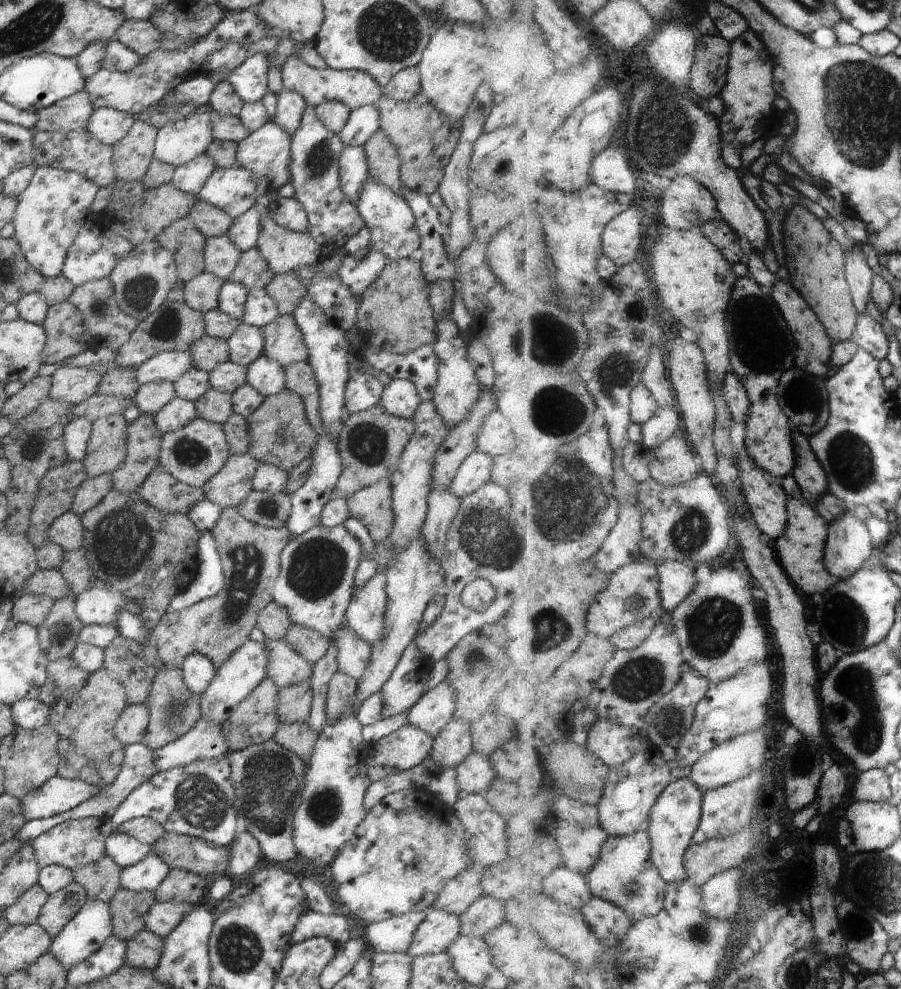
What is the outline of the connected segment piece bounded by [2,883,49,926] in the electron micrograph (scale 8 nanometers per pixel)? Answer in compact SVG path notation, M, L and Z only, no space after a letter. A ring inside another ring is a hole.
M36 883L28 890L24 891L24 894L20 895L20 898L6 908L6 912L2 916L9 925L29 925L34 924L40 916L40 910L42 906L48 900L49 894Z

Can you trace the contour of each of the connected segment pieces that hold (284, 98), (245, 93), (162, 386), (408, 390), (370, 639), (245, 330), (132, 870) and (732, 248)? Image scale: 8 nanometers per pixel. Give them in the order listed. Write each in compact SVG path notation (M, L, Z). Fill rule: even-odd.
M283 88L281 92L276 95L276 114L274 114L274 122L283 128L290 136L300 128L304 110L306 110L307 103L304 98L297 92L286 90Z
M264 53L250 56L244 64L240 64L232 74L228 74L228 80L232 88L243 103L260 102L268 92L267 72L268 56Z
M158 380L158 382L139 385L133 399L142 413L154 415L176 396L172 382Z
M392 379L389 384L384 385L378 406L382 406L390 416L411 419L420 403L420 397L412 382Z
M378 571L374 576L370 577L370 580L366 581L366 584L362 588L354 590L350 604L348 605L345 614L346 623L362 640L366 640L371 647L382 640L387 602L385 573Z
M240 321L238 328L232 332L226 344L230 361L247 367L263 355L264 336L262 336L261 329Z
M150 852L144 860L121 870L121 887L134 892L144 892L144 890L154 892L168 876L169 869L160 856Z
M676 178L672 188L666 192L666 202L662 203L664 222L670 228L678 230L696 230L701 228L703 233L711 238L716 248L734 265L744 260L744 248L740 242L741 236L738 231L722 217L715 196L705 184L692 178ZM692 198L692 200L690 200Z

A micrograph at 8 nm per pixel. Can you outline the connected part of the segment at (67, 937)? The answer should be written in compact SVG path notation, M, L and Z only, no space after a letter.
M88 899L76 913L76 916L60 931L60 934L53 937L50 951L62 964L64 970L72 970L80 962L84 962L92 952L100 950L100 946L104 946L104 942L112 934L112 916L110 916L109 903Z

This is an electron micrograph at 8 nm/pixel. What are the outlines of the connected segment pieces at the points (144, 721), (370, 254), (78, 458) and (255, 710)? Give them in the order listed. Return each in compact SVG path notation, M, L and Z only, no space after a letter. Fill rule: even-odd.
M128 705L120 712L114 724L114 736L125 746L142 743L149 724L146 705Z
M372 244L358 252L348 253L344 251L342 264L338 268L338 277L344 282L344 286L350 288L356 302L359 302L360 295L376 282L389 260L378 252Z
M74 418L66 424L63 436L63 445L70 462L83 462L86 458L86 449L91 436L92 423L88 418Z
M267 676L252 690L246 700L240 702L232 710L228 720L222 724L222 732L224 732L224 740L226 740L229 752L241 751L246 747L257 745L273 738L280 723L277 712L278 692L280 692L280 687L276 686Z

